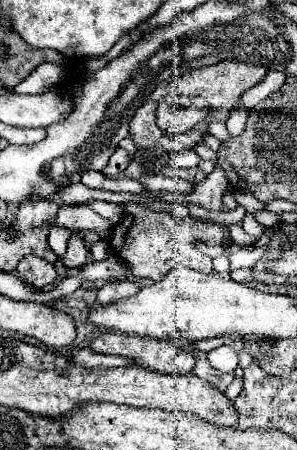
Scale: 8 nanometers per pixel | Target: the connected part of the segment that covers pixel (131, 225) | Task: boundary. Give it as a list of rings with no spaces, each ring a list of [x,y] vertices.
[[[127,203],[123,221],[111,233],[111,247],[117,251],[117,255],[123,261],[131,265],[133,275],[141,279],[159,281],[167,271],[179,265],[185,265],[201,273],[209,273],[211,257],[195,251],[197,245],[191,233],[195,227],[203,227],[203,223],[199,223],[195,217],[187,217],[181,221],[181,219],[175,219],[171,213],[157,213],[157,211],[149,211],[145,207]]]

